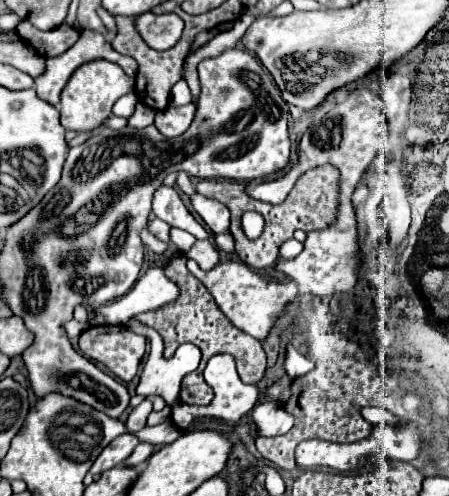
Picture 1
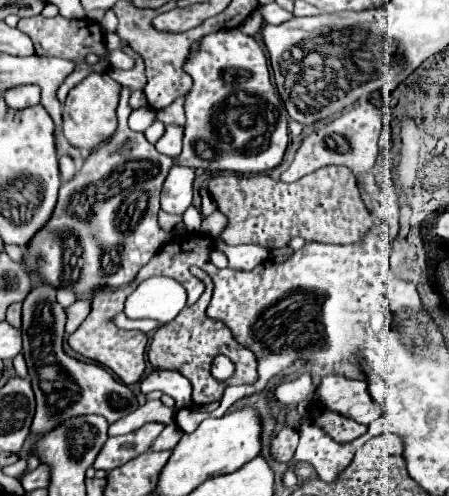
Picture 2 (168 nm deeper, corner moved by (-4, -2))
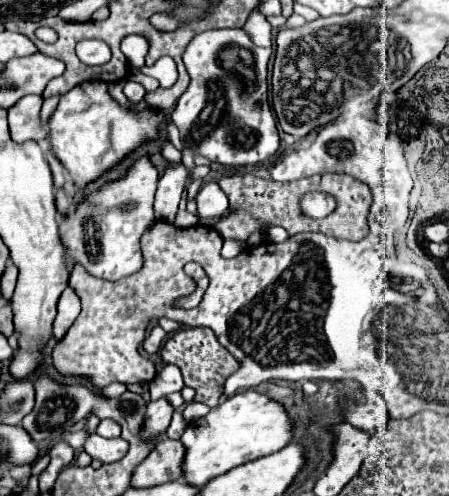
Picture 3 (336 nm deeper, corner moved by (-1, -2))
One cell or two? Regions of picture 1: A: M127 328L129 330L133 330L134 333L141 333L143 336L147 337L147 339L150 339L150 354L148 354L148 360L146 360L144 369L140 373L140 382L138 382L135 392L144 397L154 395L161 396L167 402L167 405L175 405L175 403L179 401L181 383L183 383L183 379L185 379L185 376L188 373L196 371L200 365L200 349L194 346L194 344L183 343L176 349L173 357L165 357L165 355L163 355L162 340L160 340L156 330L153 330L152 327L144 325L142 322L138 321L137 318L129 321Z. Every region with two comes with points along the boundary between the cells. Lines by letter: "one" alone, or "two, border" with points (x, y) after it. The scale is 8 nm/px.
A: one

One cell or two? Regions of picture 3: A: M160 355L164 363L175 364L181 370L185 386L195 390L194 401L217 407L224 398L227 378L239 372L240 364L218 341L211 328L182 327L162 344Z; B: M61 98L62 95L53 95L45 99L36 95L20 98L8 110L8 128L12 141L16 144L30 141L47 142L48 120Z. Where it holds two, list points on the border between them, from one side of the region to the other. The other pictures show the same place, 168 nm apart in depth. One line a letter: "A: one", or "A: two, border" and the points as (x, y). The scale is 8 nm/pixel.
A: one
B: two, border (44, 99), (41, 103), (39, 116), (41, 122), (46, 126)

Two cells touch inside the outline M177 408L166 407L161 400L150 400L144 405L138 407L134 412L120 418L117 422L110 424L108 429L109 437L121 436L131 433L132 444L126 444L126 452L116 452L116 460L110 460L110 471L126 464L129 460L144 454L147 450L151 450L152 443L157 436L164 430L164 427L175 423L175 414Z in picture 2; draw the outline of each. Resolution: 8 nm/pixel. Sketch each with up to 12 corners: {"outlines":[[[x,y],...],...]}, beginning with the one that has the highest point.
{"outlines":[[[150,400],[110,424],[109,437],[175,423],[177,408]],[[149,423],[132,431],[126,452],[116,452],[110,471],[151,450],[164,427]]]}

